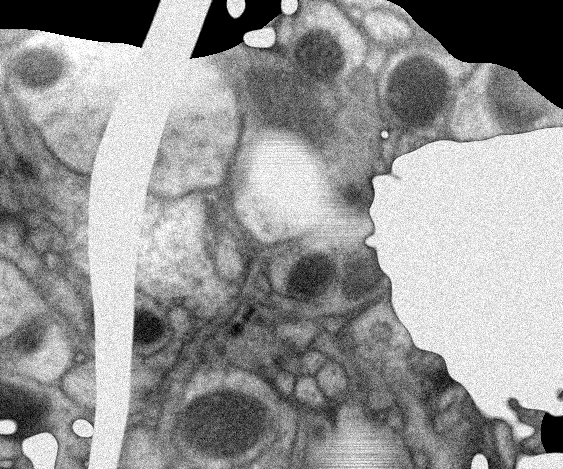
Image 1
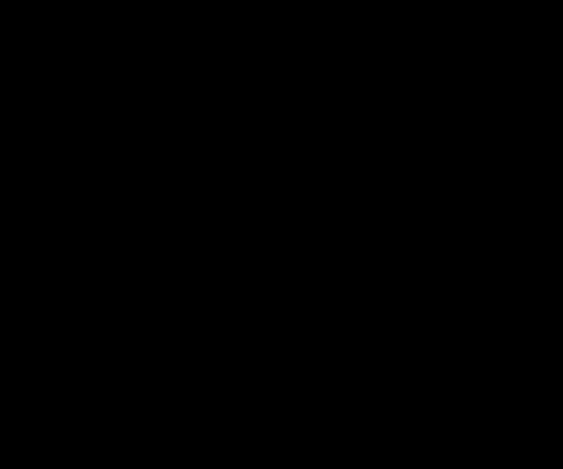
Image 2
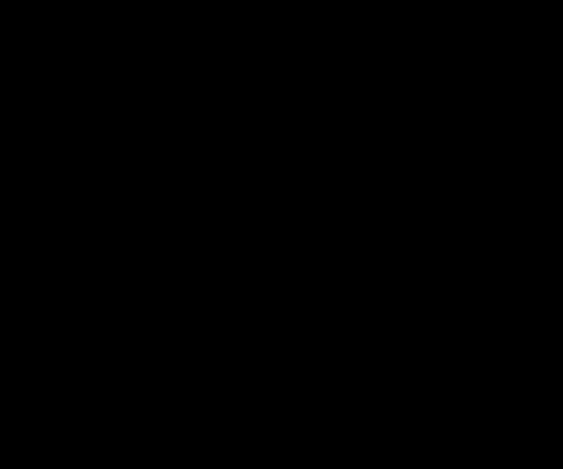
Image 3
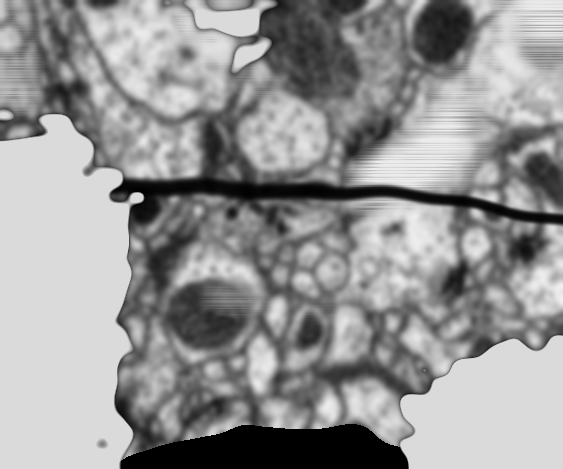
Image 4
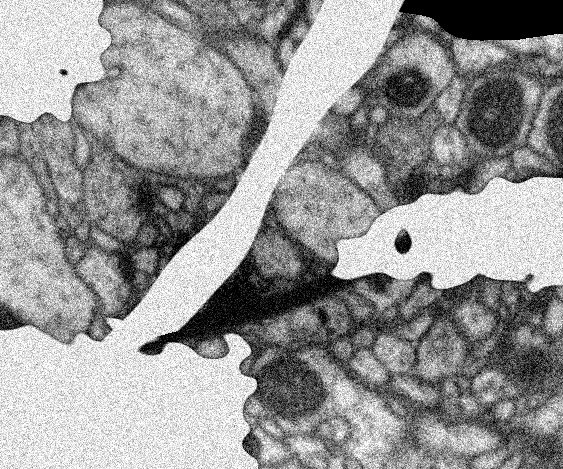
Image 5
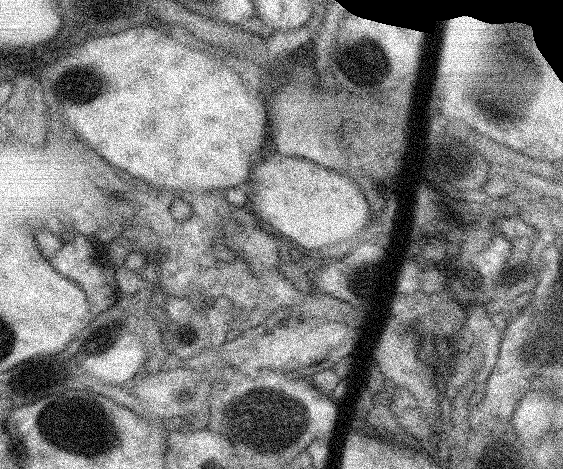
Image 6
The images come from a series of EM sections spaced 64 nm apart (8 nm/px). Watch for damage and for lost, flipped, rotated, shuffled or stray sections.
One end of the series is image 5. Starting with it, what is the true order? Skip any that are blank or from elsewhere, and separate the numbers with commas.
5, 6, 1, 4

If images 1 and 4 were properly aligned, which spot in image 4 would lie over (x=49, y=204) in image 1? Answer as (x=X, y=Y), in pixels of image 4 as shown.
(x=102, y=129)

